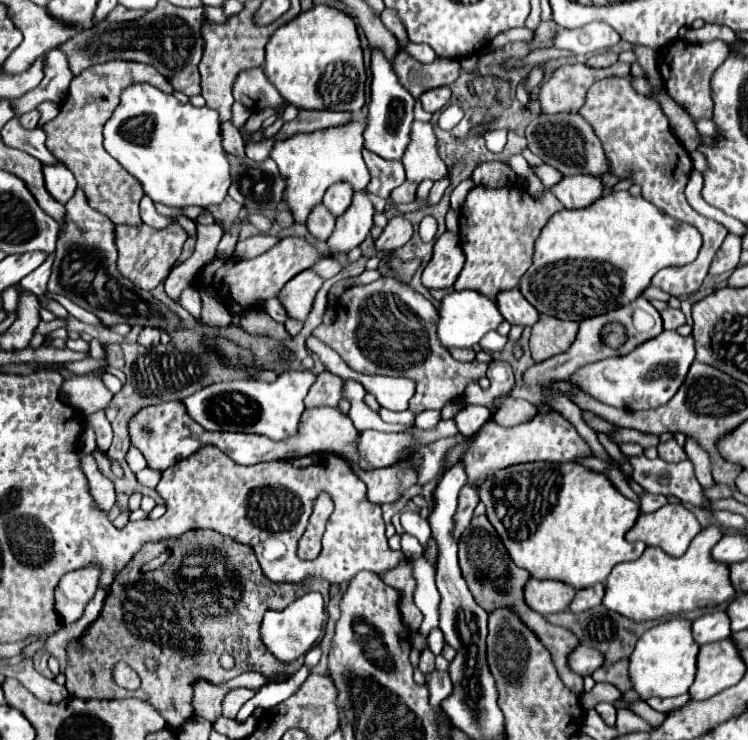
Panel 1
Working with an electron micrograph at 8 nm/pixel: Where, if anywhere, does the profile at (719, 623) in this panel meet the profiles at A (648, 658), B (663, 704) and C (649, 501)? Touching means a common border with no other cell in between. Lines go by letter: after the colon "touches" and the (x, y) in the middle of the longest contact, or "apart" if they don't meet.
A: touches (692, 635)
B: apart
C: apart

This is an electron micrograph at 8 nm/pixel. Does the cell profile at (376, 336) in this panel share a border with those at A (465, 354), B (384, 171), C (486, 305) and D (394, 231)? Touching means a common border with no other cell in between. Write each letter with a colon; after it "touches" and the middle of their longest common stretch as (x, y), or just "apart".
A: touches (457, 359)
B: apart
C: touches (437, 332)
D: apart

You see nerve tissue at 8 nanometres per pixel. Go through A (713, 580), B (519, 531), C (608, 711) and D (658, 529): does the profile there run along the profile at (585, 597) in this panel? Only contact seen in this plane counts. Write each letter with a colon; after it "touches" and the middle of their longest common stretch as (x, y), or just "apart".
A: touches (604, 593)
B: touches (591, 585)
C: apart
D: apart

